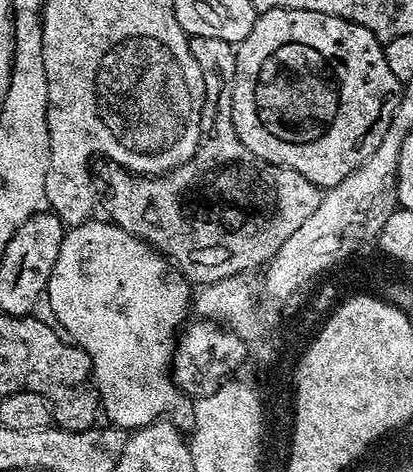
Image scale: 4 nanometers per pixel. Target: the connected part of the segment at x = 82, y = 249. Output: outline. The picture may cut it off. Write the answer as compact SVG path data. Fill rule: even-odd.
M90 219L84 221L83 224L74 225L66 232L63 243L59 247L59 259L55 259L55 267L51 271L51 279L49 280L49 288L47 290L47 305L49 301L49 309L53 312L54 317L52 317L52 320L68 334L72 344L89 352L89 358L93 361L92 380L95 382L95 389L99 394L100 401L102 397L101 405L105 408L106 419L109 420L106 422L108 422L110 426L119 429L136 431L142 429L144 425L151 425L154 421L158 420L171 405L171 401L168 401L165 397L173 397L176 393L179 393L178 386L171 376L171 366L175 361L175 338L178 336L177 328L179 328L181 324L183 324L182 326L186 324L185 316L191 313L191 297L189 301L189 288L191 288L191 285L180 269L174 267L166 258L162 257L160 253L150 248L146 242L141 240L138 234L127 232L112 220L97 220L98 219Z

